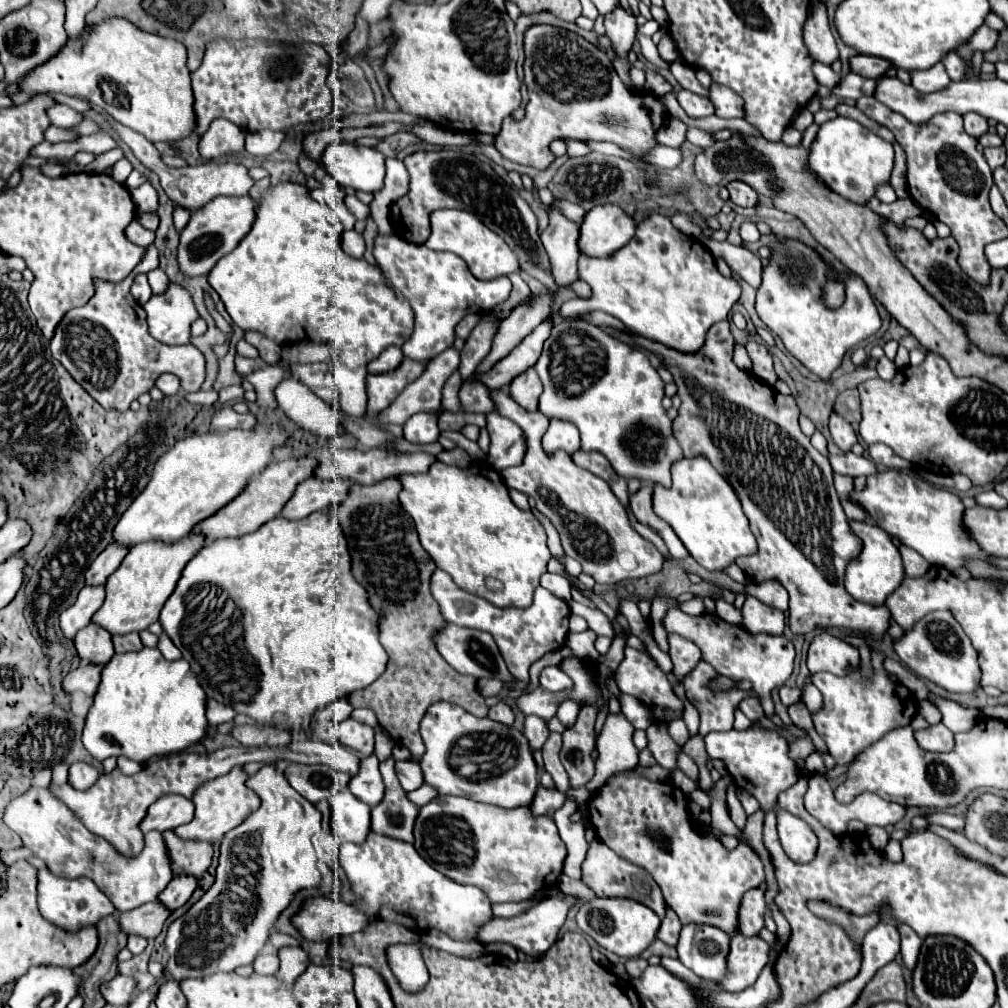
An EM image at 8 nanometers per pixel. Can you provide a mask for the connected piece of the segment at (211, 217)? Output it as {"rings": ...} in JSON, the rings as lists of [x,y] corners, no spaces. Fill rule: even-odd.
{"rings":[[[220,195],[202,209],[194,211],[188,225],[180,233],[180,247],[178,247],[180,269],[192,277],[208,273],[218,263],[218,259],[232,253],[232,249],[246,237],[246,233],[254,225],[256,207],[258,205],[250,195],[242,197]]]}

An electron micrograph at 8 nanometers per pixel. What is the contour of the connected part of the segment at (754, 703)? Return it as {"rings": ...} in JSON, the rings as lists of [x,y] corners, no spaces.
{"rings":[[[744,699],[744,701],[740,703],[740,709],[742,709],[742,713],[744,713],[750,721],[758,721],[758,719],[764,715],[758,699]]]}

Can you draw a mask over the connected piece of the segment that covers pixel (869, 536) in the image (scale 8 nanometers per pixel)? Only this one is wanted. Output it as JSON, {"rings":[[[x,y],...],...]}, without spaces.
{"rings":[[[850,521],[850,529],[854,529],[856,537],[860,537],[862,551],[846,567],[846,579],[844,579],[846,591],[854,599],[868,603],[868,605],[884,605],[886,597],[894,593],[904,581],[904,563],[902,563],[900,551],[892,543],[890,535],[878,525],[870,525],[864,521]]]}

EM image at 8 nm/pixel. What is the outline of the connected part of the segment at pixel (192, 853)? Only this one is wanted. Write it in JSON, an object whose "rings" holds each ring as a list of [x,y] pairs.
{"rings":[[[166,831],[162,833],[162,837],[168,851],[172,875],[192,875],[196,879],[202,879],[202,875],[212,863],[212,847],[198,845],[198,841],[182,841],[174,835],[174,831]]]}

